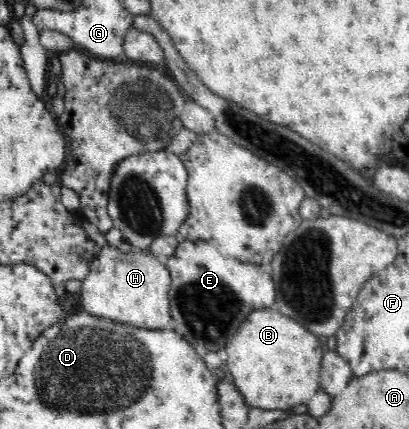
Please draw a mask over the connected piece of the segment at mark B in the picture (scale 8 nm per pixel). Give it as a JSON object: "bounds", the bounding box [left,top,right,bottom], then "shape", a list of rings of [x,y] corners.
{"bounds":[224,310,322,410],"shape":[[[256,310],[248,314],[244,326],[240,326],[236,336],[226,342],[224,349],[228,354],[226,366],[232,375],[231,382],[249,407],[302,410],[304,404],[318,392],[322,346],[300,322],[280,312]]]}

